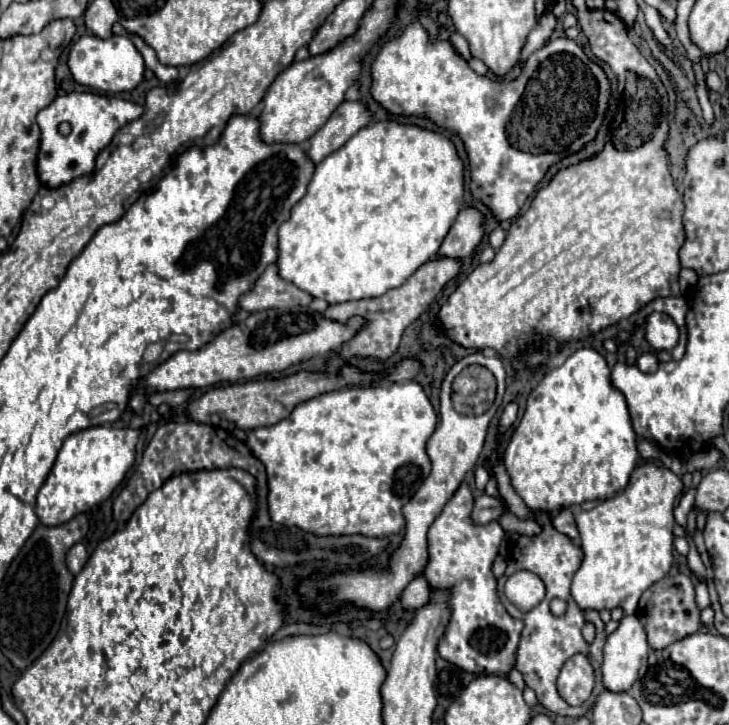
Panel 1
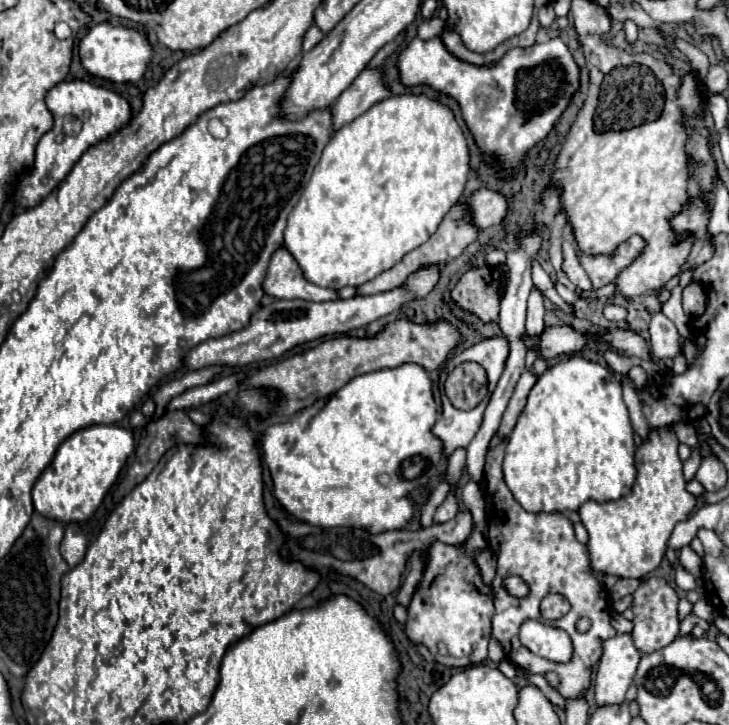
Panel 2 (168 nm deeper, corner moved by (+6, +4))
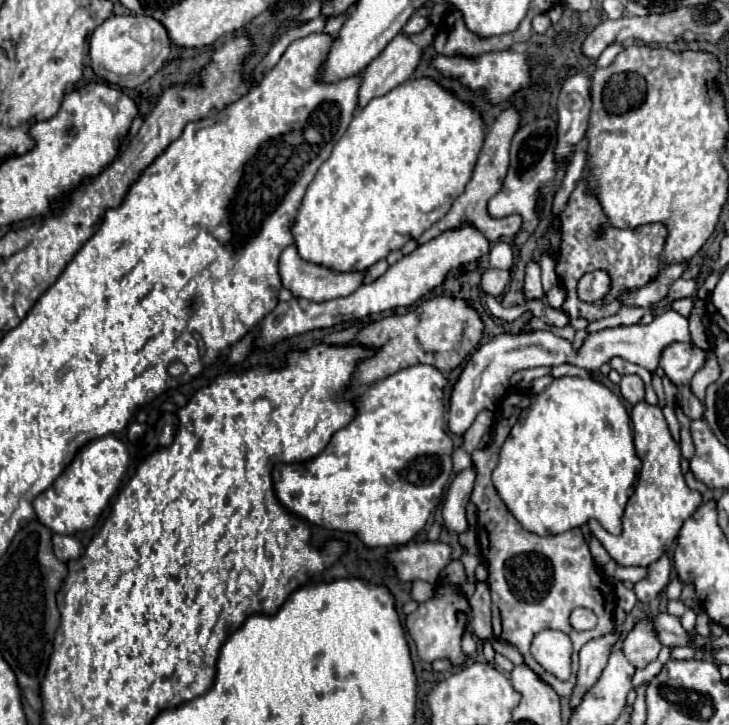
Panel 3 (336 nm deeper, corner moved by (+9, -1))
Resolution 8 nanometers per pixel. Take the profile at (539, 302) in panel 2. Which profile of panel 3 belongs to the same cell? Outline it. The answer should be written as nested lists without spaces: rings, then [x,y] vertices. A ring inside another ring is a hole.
[[[529,262],[527,272],[525,272],[525,298],[527,298],[527,302],[533,302],[533,300],[541,300],[543,296],[545,296],[545,292],[541,288],[539,264]]]

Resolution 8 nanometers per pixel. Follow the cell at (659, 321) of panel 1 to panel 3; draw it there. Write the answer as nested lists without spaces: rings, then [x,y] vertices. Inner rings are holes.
[[[673,342],[663,348],[659,364],[673,384],[683,386],[705,364],[705,352],[693,344]]]

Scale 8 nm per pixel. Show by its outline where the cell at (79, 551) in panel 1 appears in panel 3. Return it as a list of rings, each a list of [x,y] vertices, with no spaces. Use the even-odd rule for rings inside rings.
[[[53,534],[53,552],[61,562],[77,560],[81,556],[81,544],[73,536],[63,536],[63,534]]]

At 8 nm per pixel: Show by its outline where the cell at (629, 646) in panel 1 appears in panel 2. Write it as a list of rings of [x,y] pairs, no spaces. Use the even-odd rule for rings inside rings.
[[[616,635],[604,641],[604,653],[600,657],[598,675],[594,681],[596,705],[620,705],[626,699],[626,691],[636,675],[640,653],[634,647],[630,635]]]

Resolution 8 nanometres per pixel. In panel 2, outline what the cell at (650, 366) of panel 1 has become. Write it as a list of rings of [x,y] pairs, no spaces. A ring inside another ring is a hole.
[[[632,367],[630,371],[628,371],[628,377],[630,377],[630,381],[634,383],[634,387],[640,391],[640,389],[644,389],[644,385],[648,385],[648,375],[646,375],[646,371],[642,369],[642,367]]]

